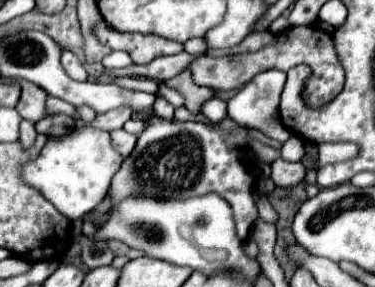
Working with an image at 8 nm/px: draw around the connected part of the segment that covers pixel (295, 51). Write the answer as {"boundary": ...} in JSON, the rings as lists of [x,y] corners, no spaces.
{"boundary":[[[289,26],[287,30],[275,34],[275,42],[263,46],[257,52],[243,52],[243,54],[229,54],[229,56],[201,56],[189,64],[193,72],[193,80],[199,86],[207,86],[213,90],[237,90],[253,80],[259,72],[265,70],[287,70],[297,64],[309,64],[313,74],[306,80],[303,98],[312,108],[328,104],[343,89],[345,70],[337,58],[333,36],[317,26]]]}

